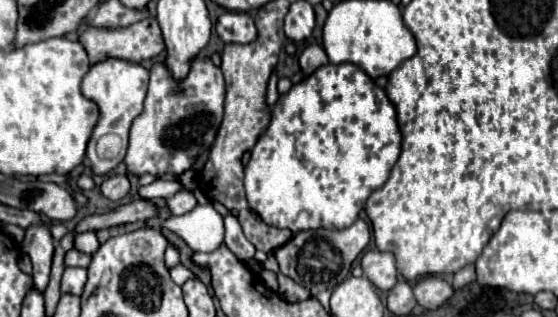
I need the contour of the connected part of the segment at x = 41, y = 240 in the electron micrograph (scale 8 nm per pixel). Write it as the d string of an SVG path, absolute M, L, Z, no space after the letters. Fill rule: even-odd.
M46 225L40 227L28 227L24 243L24 253L30 255L34 265L34 289L38 293L44 293L50 281L50 267L52 267L52 255L54 255L54 239L50 235L50 229Z

